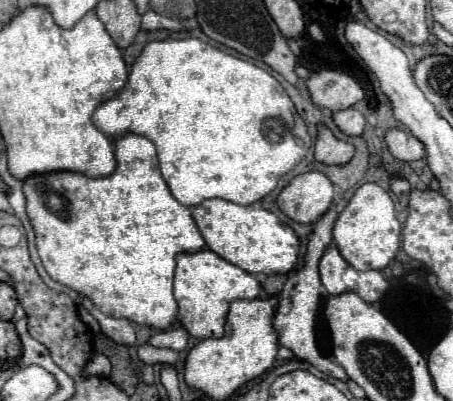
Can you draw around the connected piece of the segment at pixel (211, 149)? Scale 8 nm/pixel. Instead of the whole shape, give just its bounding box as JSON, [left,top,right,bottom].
[93,38,311,208]

